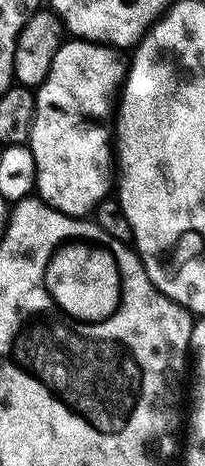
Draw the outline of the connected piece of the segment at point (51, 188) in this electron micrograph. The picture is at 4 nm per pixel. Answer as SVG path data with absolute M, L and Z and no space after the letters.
M66 40L61 43L59 52L55 52L55 60L51 60L51 68L45 81L35 90L37 107L27 143L30 152L35 156L37 169L35 190L42 202L54 206L59 212L70 214L73 218L92 215L99 203L111 194L115 154L111 149L110 127L108 130L104 122L108 118L110 121L111 107L118 101L119 91L127 73L126 59L124 57L121 59L117 54L120 53L114 47L100 42Z

